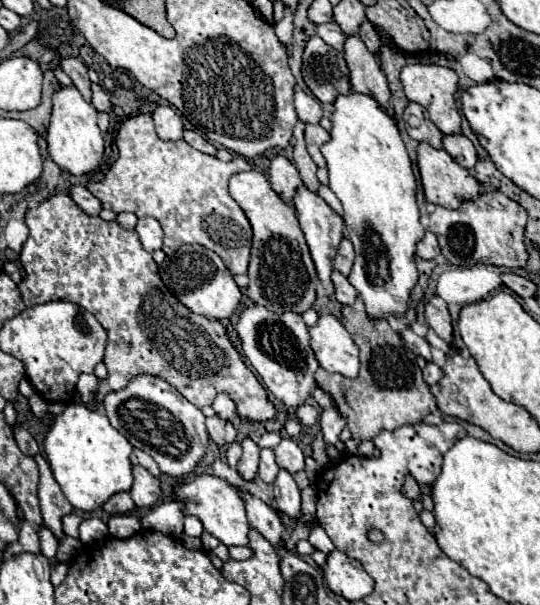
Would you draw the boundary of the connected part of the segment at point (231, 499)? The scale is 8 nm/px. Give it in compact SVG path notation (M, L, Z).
M199 474L193 478L193 482L185 482L177 486L175 498L185 504L185 514L197 516L203 522L205 530L211 532L215 538L219 538L225 546L249 546L249 538L247 538L249 524L247 524L243 500L239 492L225 480L211 474Z

